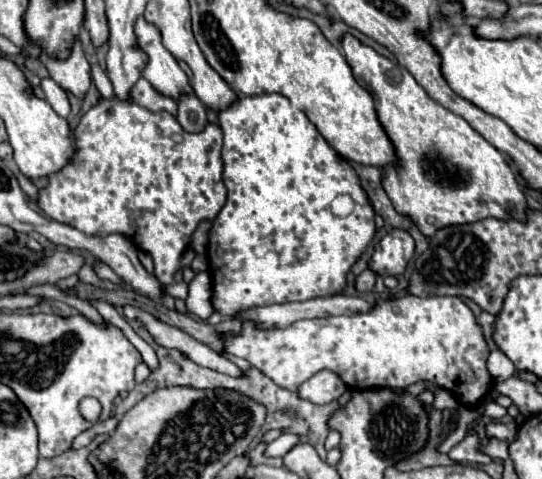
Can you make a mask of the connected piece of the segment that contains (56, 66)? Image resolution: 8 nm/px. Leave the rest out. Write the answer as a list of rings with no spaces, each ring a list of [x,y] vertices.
[[[75,42],[73,52],[67,60],[53,60],[49,56],[43,56],[41,62],[49,70],[49,76],[67,92],[75,96],[85,96],[89,84],[91,84],[91,72],[89,62],[85,60],[85,54],[81,50],[81,42]]]

